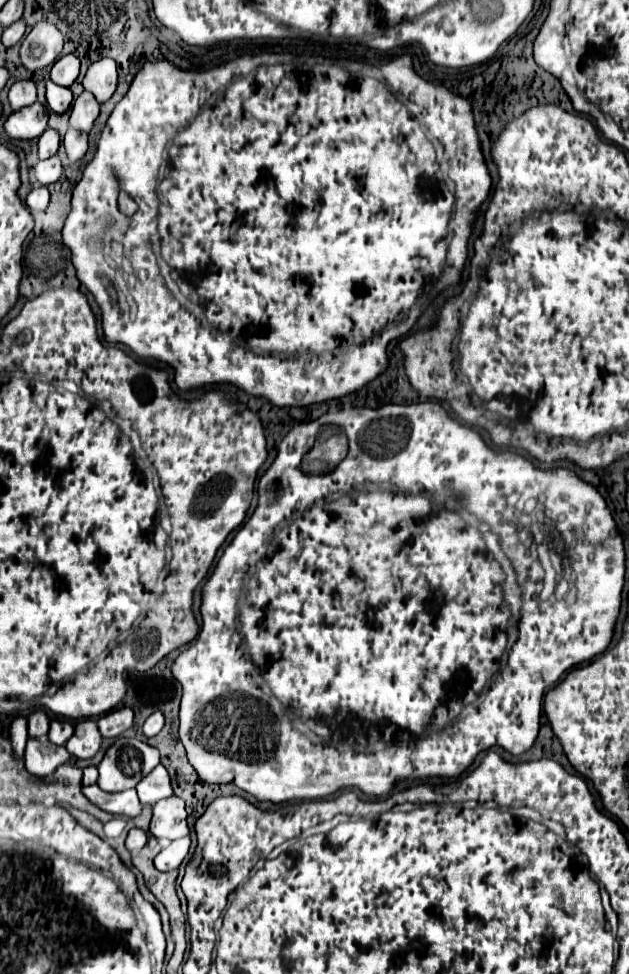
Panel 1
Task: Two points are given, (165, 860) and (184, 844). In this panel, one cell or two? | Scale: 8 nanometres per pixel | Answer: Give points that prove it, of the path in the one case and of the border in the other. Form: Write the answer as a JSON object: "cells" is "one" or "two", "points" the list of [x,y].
{"cells":"one","points":[[174,854]]}

